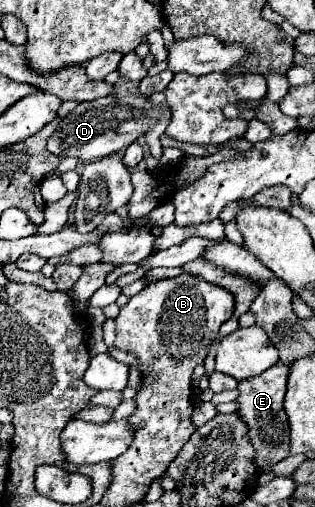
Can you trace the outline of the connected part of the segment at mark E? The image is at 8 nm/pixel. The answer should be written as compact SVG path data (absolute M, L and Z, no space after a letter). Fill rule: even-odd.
M273 365L259 377L241 381L237 387L239 389L237 403L241 405L239 415L249 425L249 437L257 451L255 463L265 473L269 473L279 461L289 457L289 421L283 409L283 395L287 391L287 375L289 375L287 365Z

